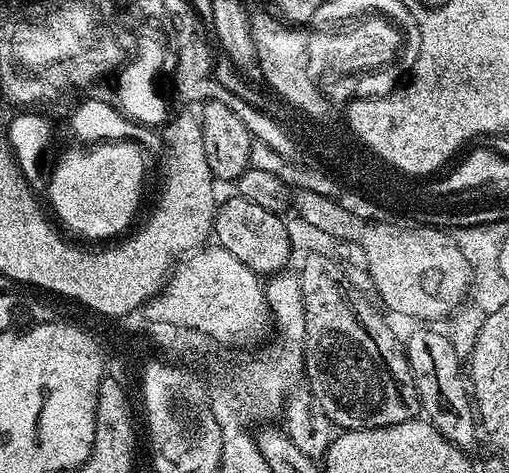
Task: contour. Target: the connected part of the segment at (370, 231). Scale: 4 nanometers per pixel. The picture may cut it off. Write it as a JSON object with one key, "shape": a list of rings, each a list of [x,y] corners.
{"shape":[[[298,190],[293,195],[292,210],[314,230],[327,230],[334,238],[358,242],[366,257],[370,282],[378,293],[377,301],[391,315],[419,318],[422,324],[438,324],[438,321],[450,318],[467,301],[470,282],[472,286],[472,267],[464,252],[460,252],[453,233],[425,224],[389,226],[386,222],[361,222],[356,215],[349,214],[338,200],[320,196],[320,192],[311,190]]]}

